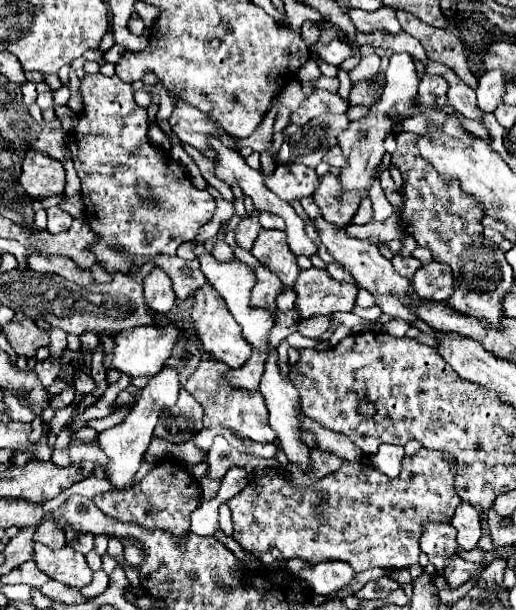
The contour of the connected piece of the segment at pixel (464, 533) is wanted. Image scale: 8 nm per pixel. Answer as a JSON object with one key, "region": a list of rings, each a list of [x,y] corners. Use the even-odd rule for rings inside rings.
{"region":[[[461,503],[455,509],[455,515],[449,521],[457,529],[457,543],[461,549],[475,549],[477,541],[481,537],[481,523],[479,523],[479,513],[473,509],[473,505]]]}

